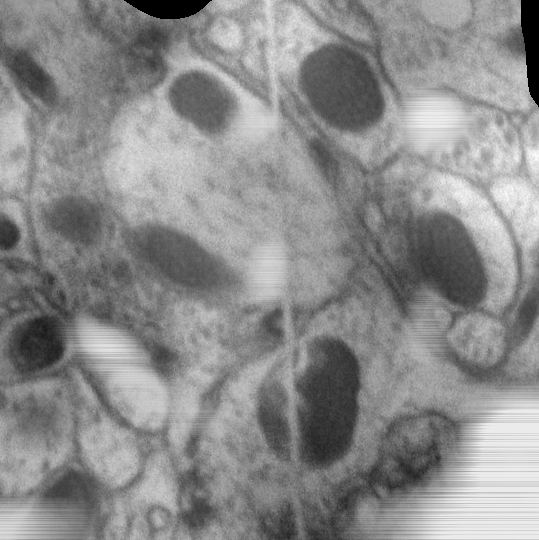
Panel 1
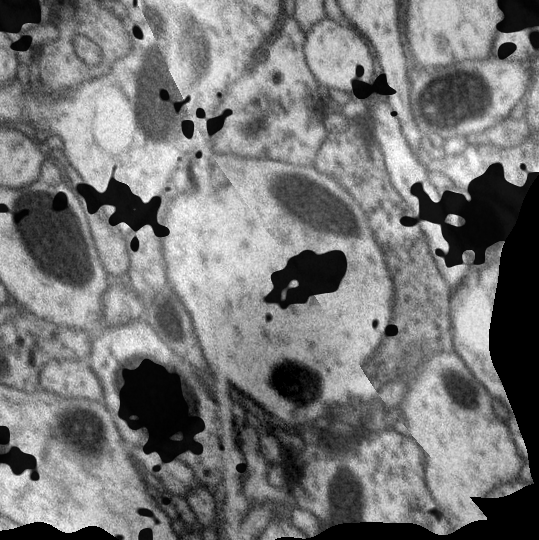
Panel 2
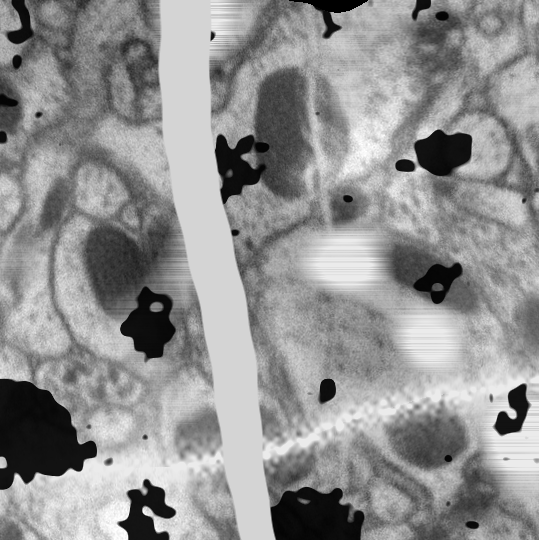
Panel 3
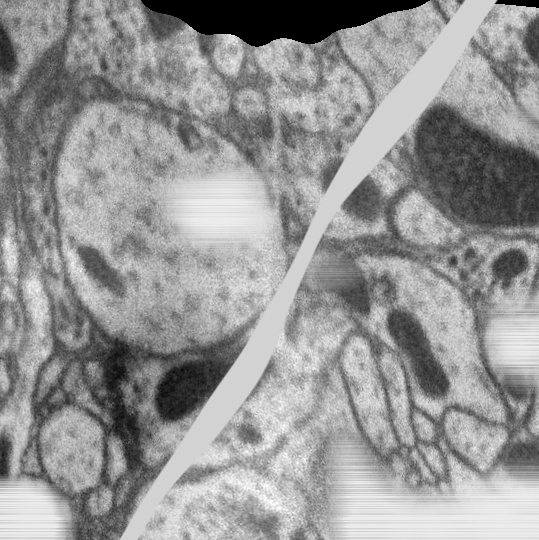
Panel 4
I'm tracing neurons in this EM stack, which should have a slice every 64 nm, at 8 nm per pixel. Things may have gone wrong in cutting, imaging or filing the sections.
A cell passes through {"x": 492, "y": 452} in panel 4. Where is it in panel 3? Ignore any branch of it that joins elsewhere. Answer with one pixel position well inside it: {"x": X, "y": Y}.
{"x": 100, "y": 191}

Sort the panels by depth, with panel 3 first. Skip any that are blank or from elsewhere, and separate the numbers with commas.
3, 1, 2, 4

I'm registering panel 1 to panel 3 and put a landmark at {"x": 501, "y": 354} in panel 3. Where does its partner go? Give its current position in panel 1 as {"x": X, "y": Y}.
{"x": 127, "y": 191}

